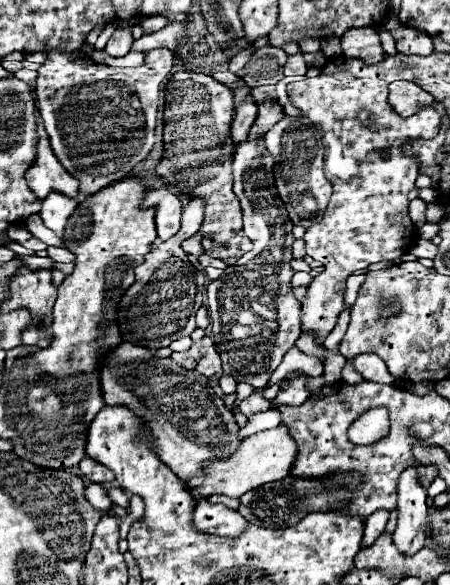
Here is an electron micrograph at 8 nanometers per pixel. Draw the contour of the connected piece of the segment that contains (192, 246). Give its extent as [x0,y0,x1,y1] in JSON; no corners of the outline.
[182,234,204,256]

